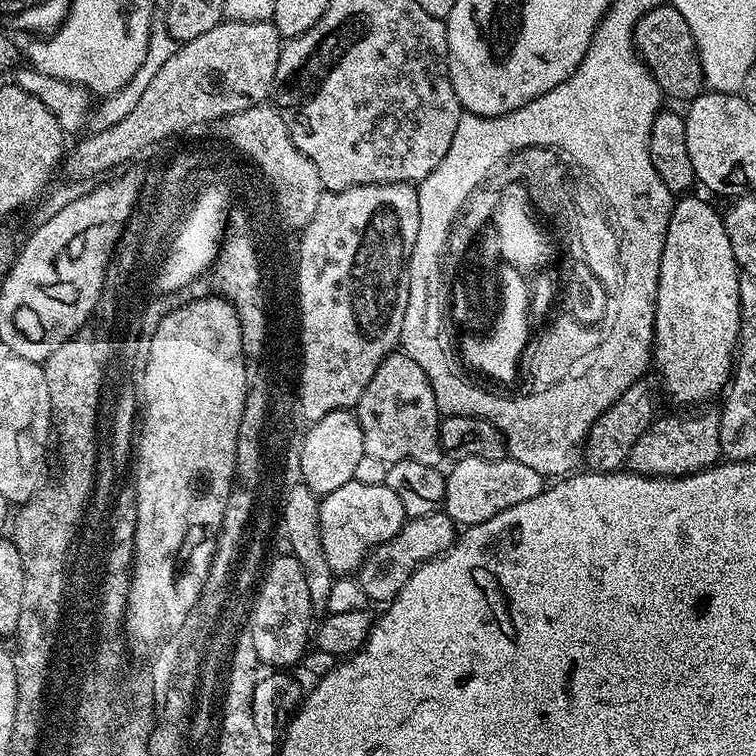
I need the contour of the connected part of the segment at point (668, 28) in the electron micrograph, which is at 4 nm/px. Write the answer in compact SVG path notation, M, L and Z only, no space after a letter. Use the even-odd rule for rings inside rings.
M662 2L637 22L634 43L640 59L647 64L652 79L658 82L665 97L673 96L676 100L691 102L705 91L704 71L694 34L684 15L671 3Z

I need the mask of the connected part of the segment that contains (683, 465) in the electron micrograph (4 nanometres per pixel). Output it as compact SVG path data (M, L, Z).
M692 410L689 416L664 416L653 419L652 425L634 442L626 464L641 476L689 476L703 472L721 459L720 413Z

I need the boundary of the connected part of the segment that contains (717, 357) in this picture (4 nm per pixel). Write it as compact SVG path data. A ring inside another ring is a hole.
M684 194L672 205L672 217L662 250L662 262L656 291L656 317L654 318L653 350L650 357L654 372L660 375L668 396L676 404L704 406L707 400L723 393L734 375L734 361L740 342L740 282L734 250L726 234L724 217L715 212L696 194Z

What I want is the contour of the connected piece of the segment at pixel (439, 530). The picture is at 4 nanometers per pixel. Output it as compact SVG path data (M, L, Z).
M441 510L432 512L428 516L413 516L401 528L397 536L392 536L385 544L372 549L358 569L358 581L369 601L384 600L391 602L410 582L413 571L447 552L458 539L458 525L448 517L447 512Z

